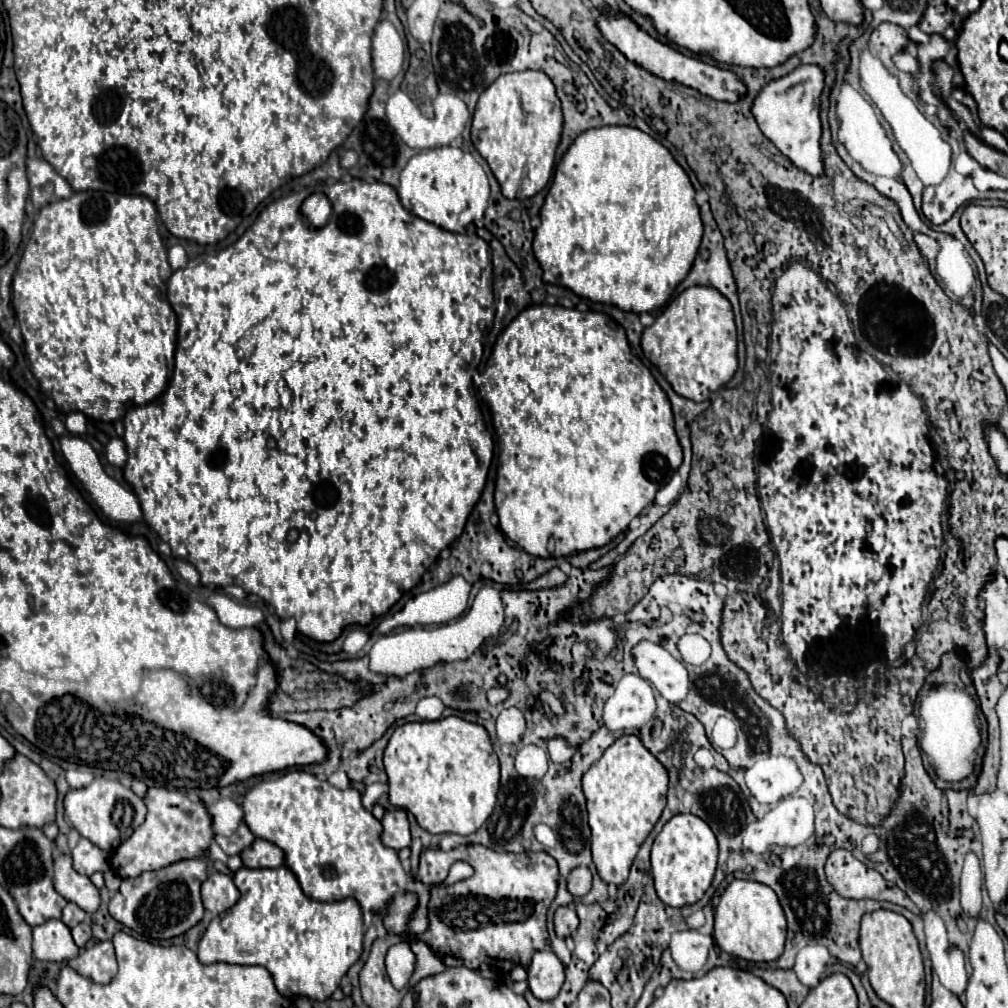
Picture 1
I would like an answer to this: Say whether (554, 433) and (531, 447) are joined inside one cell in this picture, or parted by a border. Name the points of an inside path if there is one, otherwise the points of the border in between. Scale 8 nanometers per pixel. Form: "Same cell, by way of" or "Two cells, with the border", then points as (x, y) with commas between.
Same cell, by way of (544, 445)

